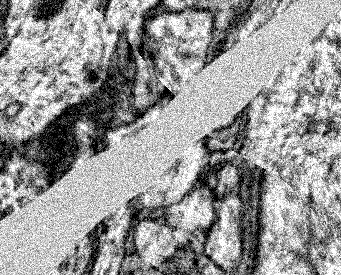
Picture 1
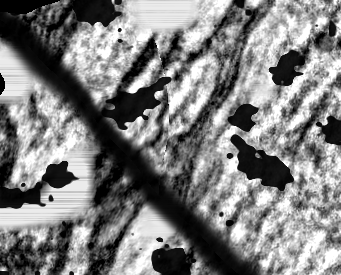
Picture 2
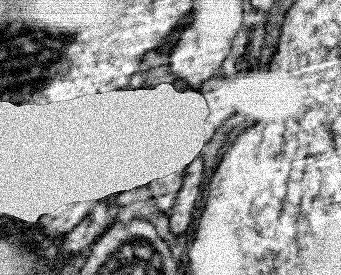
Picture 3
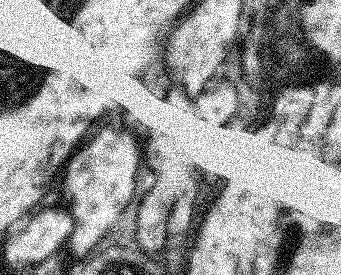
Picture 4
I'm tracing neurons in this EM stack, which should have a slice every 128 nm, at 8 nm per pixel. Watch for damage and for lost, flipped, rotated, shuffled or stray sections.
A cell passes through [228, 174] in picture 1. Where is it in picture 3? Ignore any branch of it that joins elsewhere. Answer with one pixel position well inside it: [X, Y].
[166, 184]

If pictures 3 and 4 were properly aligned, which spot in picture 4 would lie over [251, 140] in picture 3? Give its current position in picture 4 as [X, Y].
[260, 123]

